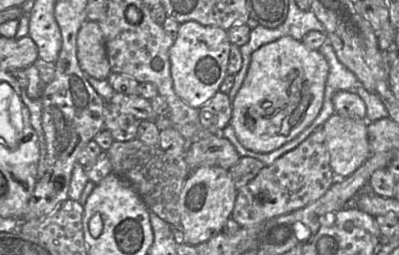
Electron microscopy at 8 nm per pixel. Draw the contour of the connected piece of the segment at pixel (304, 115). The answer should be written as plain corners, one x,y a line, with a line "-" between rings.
291,36
281,37
255,50
243,84
232,103
230,124
240,143
251,151
269,153
296,138
315,120
322,108
328,73
325,57

